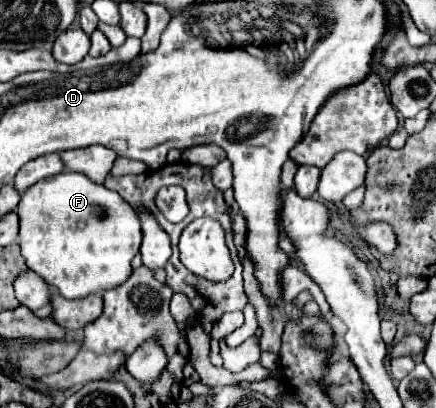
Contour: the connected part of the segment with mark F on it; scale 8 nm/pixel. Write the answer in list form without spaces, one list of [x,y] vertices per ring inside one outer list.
[[[60,172],[30,186],[18,208],[20,248],[26,266],[56,288],[64,298],[84,298],[128,280],[132,258],[140,250],[139,215],[118,192],[94,184],[84,174]]]

